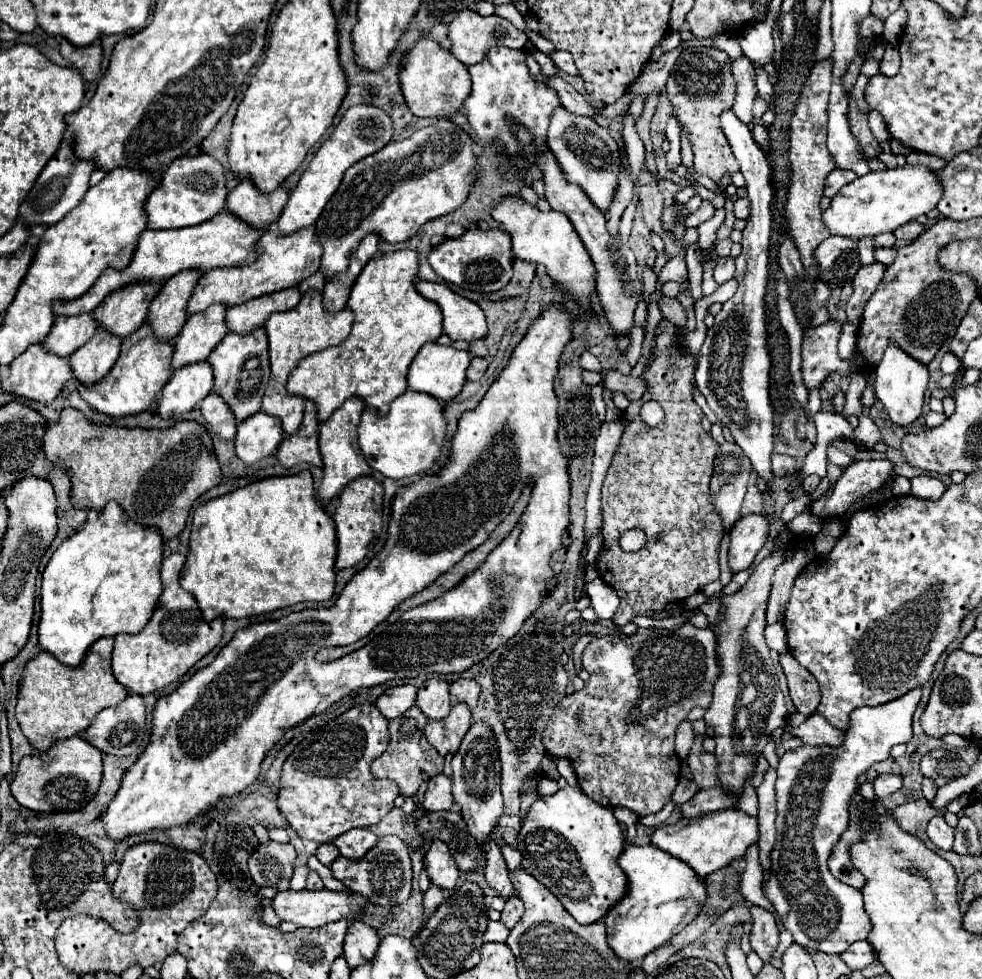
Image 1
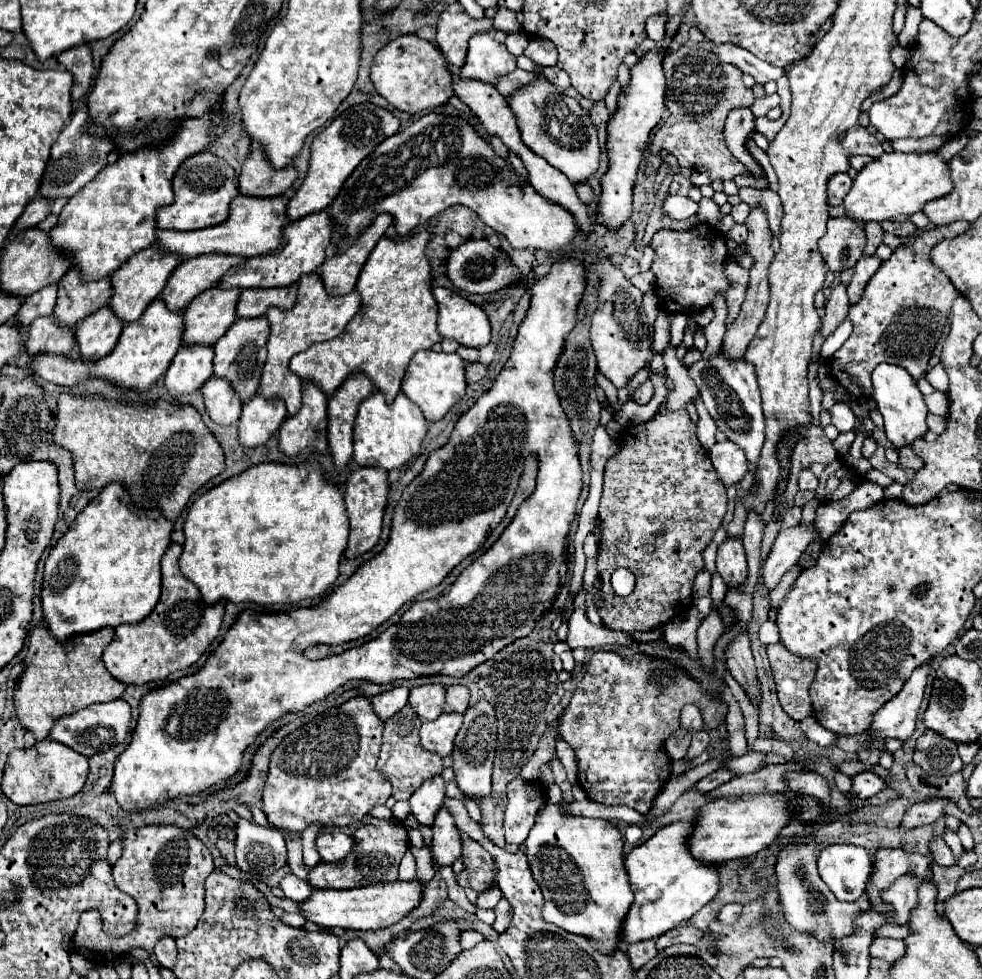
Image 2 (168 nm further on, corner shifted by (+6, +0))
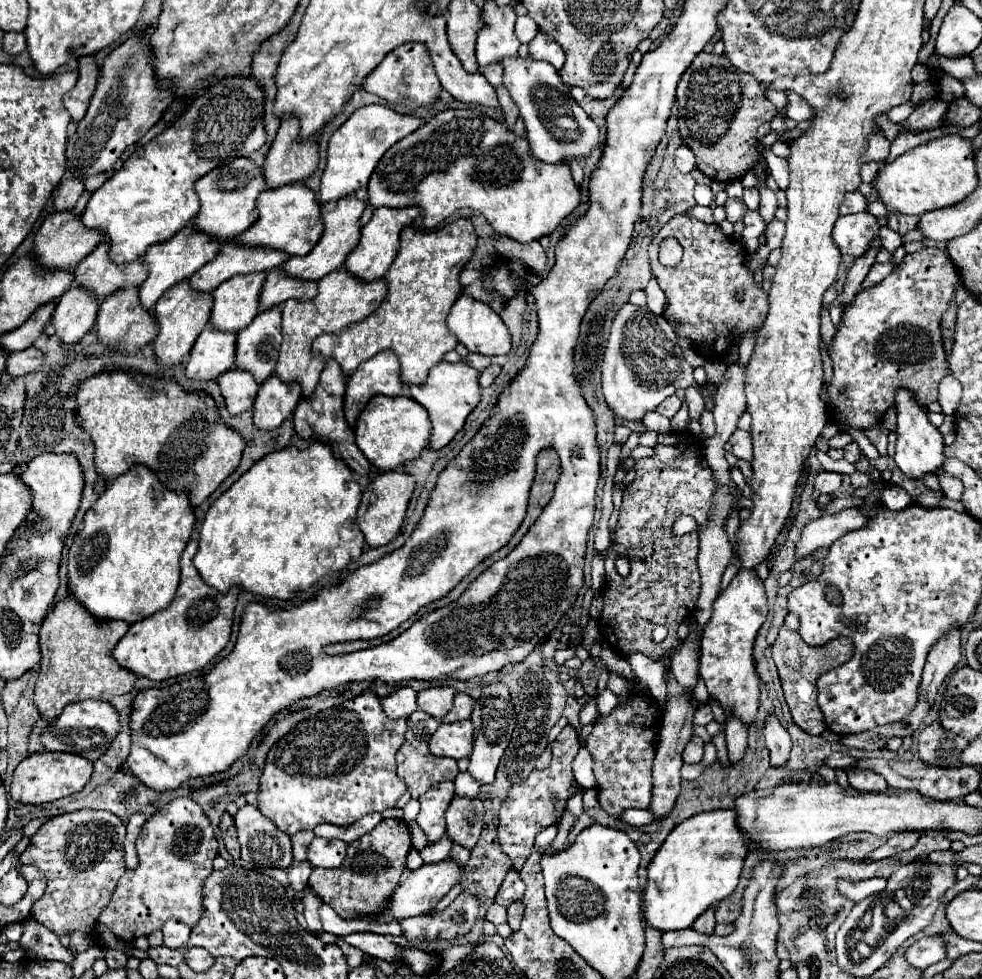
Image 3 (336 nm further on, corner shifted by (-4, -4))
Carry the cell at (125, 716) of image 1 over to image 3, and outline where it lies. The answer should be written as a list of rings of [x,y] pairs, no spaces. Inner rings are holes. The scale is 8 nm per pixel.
[[[82,700],[66,706],[64,712],[54,722],[50,722],[46,730],[42,730],[40,742],[48,752],[72,752],[94,762],[108,750],[118,730],[120,730],[118,712],[114,710],[114,706],[102,700]]]

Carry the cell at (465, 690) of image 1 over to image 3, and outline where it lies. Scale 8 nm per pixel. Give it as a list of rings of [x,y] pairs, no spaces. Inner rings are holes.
[[[456,694],[452,710],[440,722],[452,724],[456,720],[468,720],[470,714],[472,714],[472,706],[474,706],[474,698],[470,698],[468,694]]]

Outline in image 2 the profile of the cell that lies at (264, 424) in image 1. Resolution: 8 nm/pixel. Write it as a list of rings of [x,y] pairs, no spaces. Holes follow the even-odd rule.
[[[256,394],[242,406],[238,420],[238,442],[242,448],[256,448],[266,444],[272,434],[286,420],[286,406],[282,400],[266,400]]]

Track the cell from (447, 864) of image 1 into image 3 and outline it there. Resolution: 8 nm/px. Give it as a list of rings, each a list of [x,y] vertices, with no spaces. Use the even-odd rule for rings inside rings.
[[[454,796],[446,810],[448,836],[466,848],[474,848],[484,826],[484,804],[480,798]]]

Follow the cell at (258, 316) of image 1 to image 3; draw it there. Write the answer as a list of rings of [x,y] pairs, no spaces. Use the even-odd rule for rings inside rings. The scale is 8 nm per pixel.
[[[270,270],[260,294],[260,310],[284,304],[290,298],[306,302],[316,294],[318,294],[316,282],[294,282],[294,278],[284,278],[284,274],[276,274],[276,270]]]

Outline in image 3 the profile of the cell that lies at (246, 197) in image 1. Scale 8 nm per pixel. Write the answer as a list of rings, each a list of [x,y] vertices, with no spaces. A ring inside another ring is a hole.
[[[282,118],[276,140],[264,162],[268,188],[304,182],[318,166],[318,136],[300,142],[298,118]]]

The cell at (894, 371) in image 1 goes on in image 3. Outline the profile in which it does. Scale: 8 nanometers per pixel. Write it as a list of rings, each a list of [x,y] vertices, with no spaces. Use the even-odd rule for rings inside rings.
[[[904,388],[896,392],[896,410],[898,410],[898,442],[896,442],[896,454],[894,460],[898,468],[912,480],[922,480],[926,474],[938,474],[942,470],[942,464],[946,460],[944,456],[944,440],[940,432],[928,422],[928,412],[914,402],[912,394]]]

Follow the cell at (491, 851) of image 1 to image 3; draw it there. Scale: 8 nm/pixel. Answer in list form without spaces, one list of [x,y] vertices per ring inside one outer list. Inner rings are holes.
[[[494,904],[494,906],[490,906],[490,910],[488,910],[488,914],[486,914],[486,920],[488,922],[492,922],[492,924],[504,924],[506,922],[506,908],[504,906],[500,906],[500,904]]]

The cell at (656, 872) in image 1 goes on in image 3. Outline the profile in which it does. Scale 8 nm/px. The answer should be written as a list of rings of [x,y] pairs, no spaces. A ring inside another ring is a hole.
[[[710,810],[680,822],[648,866],[644,918],[658,930],[684,930],[710,906],[730,896],[740,878],[750,838],[736,822],[736,810]]]

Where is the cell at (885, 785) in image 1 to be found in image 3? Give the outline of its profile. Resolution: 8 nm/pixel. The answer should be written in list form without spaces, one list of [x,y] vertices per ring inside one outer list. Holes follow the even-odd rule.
[[[850,770],[848,772],[848,782],[850,782],[852,788],[862,790],[862,792],[872,792],[872,790],[878,792],[878,790],[888,788],[886,780],[872,770]]]

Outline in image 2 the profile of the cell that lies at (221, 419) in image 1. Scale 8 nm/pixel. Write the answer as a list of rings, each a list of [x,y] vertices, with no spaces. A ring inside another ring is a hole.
[[[212,376],[200,390],[204,394],[206,412],[216,424],[230,426],[238,422],[242,412],[242,402],[226,380]]]

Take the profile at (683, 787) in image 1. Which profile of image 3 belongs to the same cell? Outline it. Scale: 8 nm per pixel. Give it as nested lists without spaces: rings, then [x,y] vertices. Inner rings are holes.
[[[835,752],[826,758],[826,764],[830,768],[846,768],[846,766],[854,766],[858,760],[860,758],[854,758],[854,756],[848,756],[848,754],[842,754],[842,752],[840,754]]]

